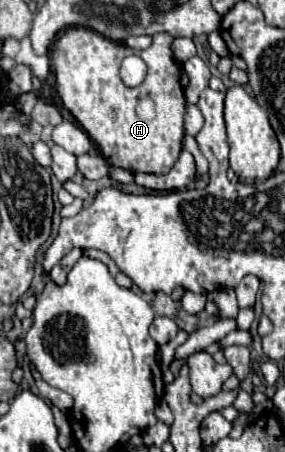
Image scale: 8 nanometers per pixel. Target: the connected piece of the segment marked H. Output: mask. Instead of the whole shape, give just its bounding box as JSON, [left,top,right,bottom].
[51,28,185,174]

